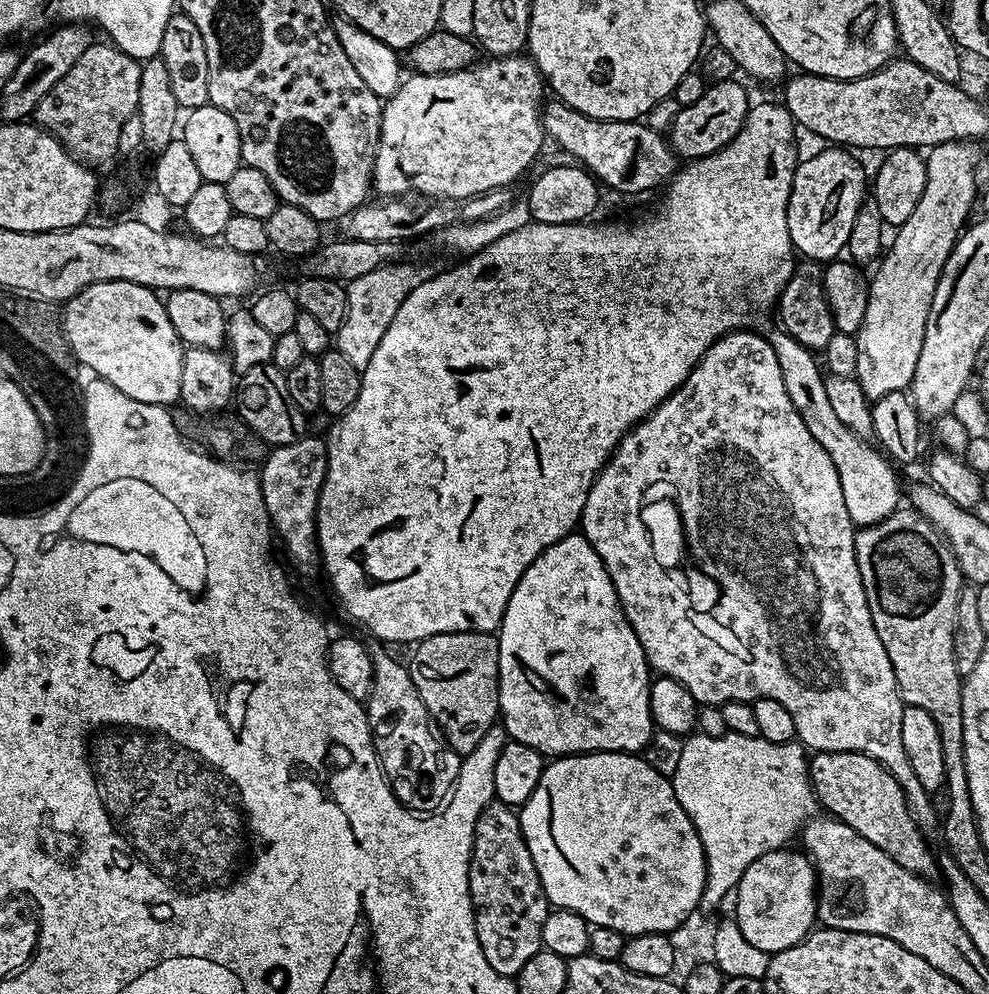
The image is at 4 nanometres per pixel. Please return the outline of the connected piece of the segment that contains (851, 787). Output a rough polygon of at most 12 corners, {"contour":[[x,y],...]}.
{"contour":[[816,752],[819,807],[898,866],[937,875],[902,786],[867,752]]}

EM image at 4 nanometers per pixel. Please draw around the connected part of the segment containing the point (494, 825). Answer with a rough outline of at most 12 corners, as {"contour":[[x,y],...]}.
{"contour":[[511,804],[472,828],[478,942],[514,978],[550,905]]}

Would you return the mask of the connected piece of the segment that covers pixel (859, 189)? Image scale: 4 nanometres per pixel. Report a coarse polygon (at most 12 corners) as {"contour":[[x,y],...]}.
{"contour":[[851,151],[799,161],[788,203],[792,246],[831,262],[866,195]]}

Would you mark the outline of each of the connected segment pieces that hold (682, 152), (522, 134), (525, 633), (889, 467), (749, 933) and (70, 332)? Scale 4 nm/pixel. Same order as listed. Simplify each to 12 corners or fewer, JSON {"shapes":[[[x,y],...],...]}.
{"shapes":[[[733,78],[709,83],[666,132],[677,157],[695,162],[725,148],[748,116]],[[524,54],[409,75],[383,101],[377,197],[459,202],[546,144]],[[583,534],[504,611],[500,715],[546,758],[643,753],[652,682]],[[769,333],[786,394],[834,462],[858,528],[902,488],[875,445],[835,416],[815,353]],[[803,851],[750,862],[736,925],[769,954],[813,931],[816,869]],[[86,286],[64,337],[93,377],[172,406],[184,341],[153,289]]]}

